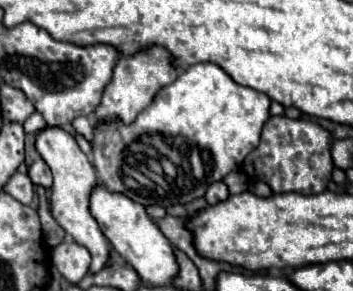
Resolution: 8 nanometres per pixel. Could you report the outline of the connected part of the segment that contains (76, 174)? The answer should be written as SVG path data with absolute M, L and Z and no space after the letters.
M44 127L42 131L38 131L34 147L36 147L36 151L46 161L46 165L50 167L50 171L54 175L54 185L52 185L52 217L66 229L68 235L72 235L72 239L76 243L84 245L90 251L90 255L92 255L90 273L98 273L106 265L106 259L108 259L112 247L106 241L106 237L102 235L98 223L90 215L90 211L88 211L90 191L98 183L98 179L94 175L92 163L82 153L82 149L78 147L76 139L68 131L60 129L60 127Z

